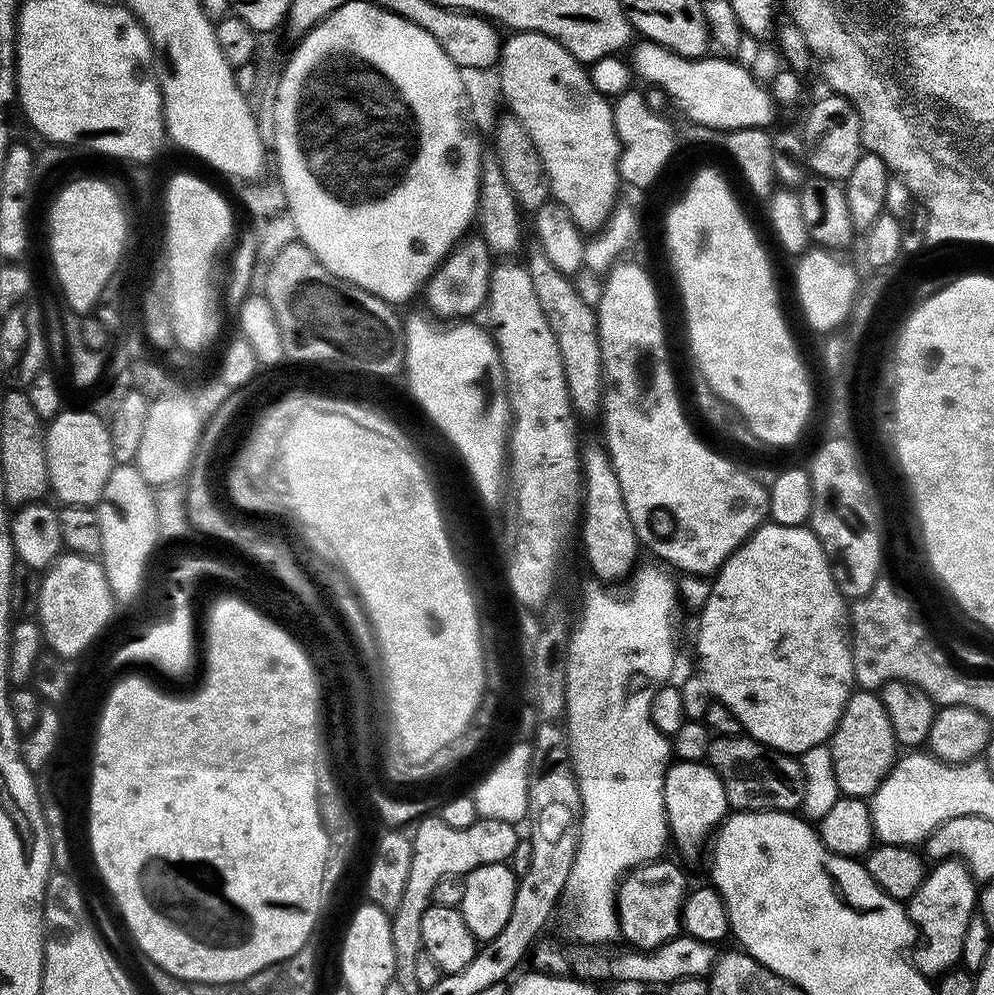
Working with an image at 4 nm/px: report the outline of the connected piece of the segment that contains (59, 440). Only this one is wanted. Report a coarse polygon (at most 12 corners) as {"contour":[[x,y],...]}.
{"contour":[[80,408],[47,421],[51,495],[99,505],[114,461],[105,421]]}

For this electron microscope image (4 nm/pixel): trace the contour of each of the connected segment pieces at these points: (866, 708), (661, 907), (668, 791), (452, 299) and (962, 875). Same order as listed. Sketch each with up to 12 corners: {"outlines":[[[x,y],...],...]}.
{"outlines":[[[853,691],[830,747],[841,793],[872,797],[898,759],[875,691]],[[668,858],[625,872],[616,917],[650,952],[681,935],[690,883]],[[707,762],[664,779],[671,843],[692,856],[724,823],[726,786]],[[469,234],[422,289],[427,311],[464,322],[488,303],[492,251]],[[942,860],[906,907],[914,966],[940,978],[961,963],[978,884]]]}

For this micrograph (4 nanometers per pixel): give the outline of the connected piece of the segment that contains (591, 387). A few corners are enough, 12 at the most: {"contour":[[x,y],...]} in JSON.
{"contour":[[540,247],[526,259],[573,409],[599,413],[596,309]]}

